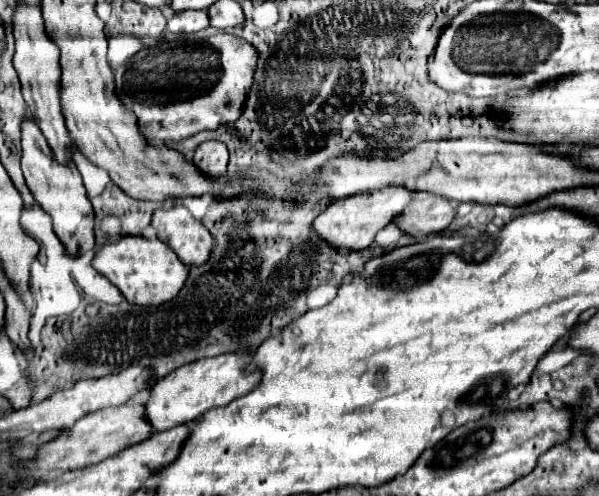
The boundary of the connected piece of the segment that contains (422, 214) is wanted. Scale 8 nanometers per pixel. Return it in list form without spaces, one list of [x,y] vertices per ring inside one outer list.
[[[419,193],[415,195],[415,203],[411,203],[411,207],[407,207],[407,211],[401,215],[401,219],[395,219],[395,223],[405,233],[421,239],[445,231],[453,217],[455,207],[449,199],[431,193]]]

